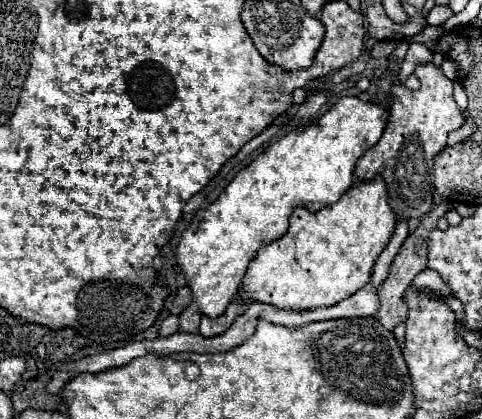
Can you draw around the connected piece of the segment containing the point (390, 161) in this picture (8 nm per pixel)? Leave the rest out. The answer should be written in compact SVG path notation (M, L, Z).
M419 64L415 76L421 82L419 90L409 90L403 84L393 84L389 96L389 118L383 136L375 146L363 152L355 174L359 180L371 180L377 172L385 178L389 188L389 202L401 218L417 218L431 210L433 202L433 158L447 144L447 134L457 130L465 118L461 116L453 98L453 80L445 76L441 66Z

